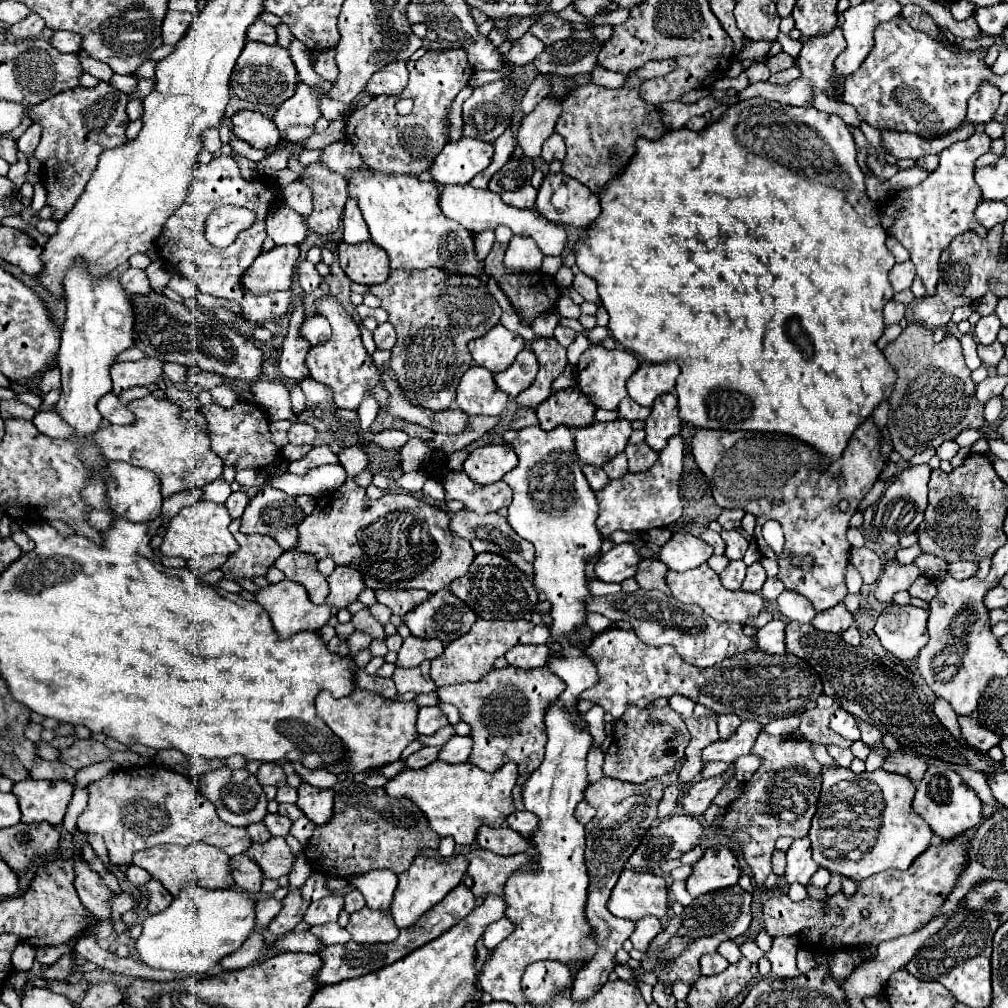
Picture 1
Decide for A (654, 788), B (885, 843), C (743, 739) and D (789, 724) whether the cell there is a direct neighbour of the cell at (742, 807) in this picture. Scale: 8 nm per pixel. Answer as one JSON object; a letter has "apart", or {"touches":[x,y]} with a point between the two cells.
{"A":"apart","B":{"touches":[817,800]},"C":{"touches":[754,742]},"D":{"touches":[777,735]}}

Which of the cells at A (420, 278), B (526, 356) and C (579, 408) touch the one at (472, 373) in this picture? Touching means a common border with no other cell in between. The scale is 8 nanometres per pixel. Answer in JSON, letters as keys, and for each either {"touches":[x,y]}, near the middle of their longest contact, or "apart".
{"A":{"touches":[460,379]},"B":{"touches":[498,386]},"C":"apart"}

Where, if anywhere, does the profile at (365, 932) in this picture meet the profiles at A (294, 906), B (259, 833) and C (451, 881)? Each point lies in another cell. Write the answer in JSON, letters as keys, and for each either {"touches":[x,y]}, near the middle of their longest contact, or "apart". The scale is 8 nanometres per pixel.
{"A":"apart","B":"apart","C":{"touches":[394,920]}}

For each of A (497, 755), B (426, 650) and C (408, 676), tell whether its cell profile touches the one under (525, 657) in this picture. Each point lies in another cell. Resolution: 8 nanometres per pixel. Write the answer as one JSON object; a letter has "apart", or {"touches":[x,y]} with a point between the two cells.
{"A":{"touches":[525,668]},"B":"apart","C":"apart"}

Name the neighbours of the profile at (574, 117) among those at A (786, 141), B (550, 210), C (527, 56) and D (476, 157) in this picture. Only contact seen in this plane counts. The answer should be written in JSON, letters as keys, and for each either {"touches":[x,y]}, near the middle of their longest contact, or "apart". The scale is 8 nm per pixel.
{"A":{"touches":[631,158]},"B":{"touches":[579,182]},"C":"apart","D":"apart"}

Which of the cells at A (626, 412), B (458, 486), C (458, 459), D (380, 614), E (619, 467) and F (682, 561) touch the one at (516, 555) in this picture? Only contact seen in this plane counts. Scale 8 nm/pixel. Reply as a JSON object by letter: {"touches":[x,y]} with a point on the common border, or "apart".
{"A":"apart","B":{"touches":[478,513]},"C":"apart","D":"apart","E":"apart","F":"apart"}

